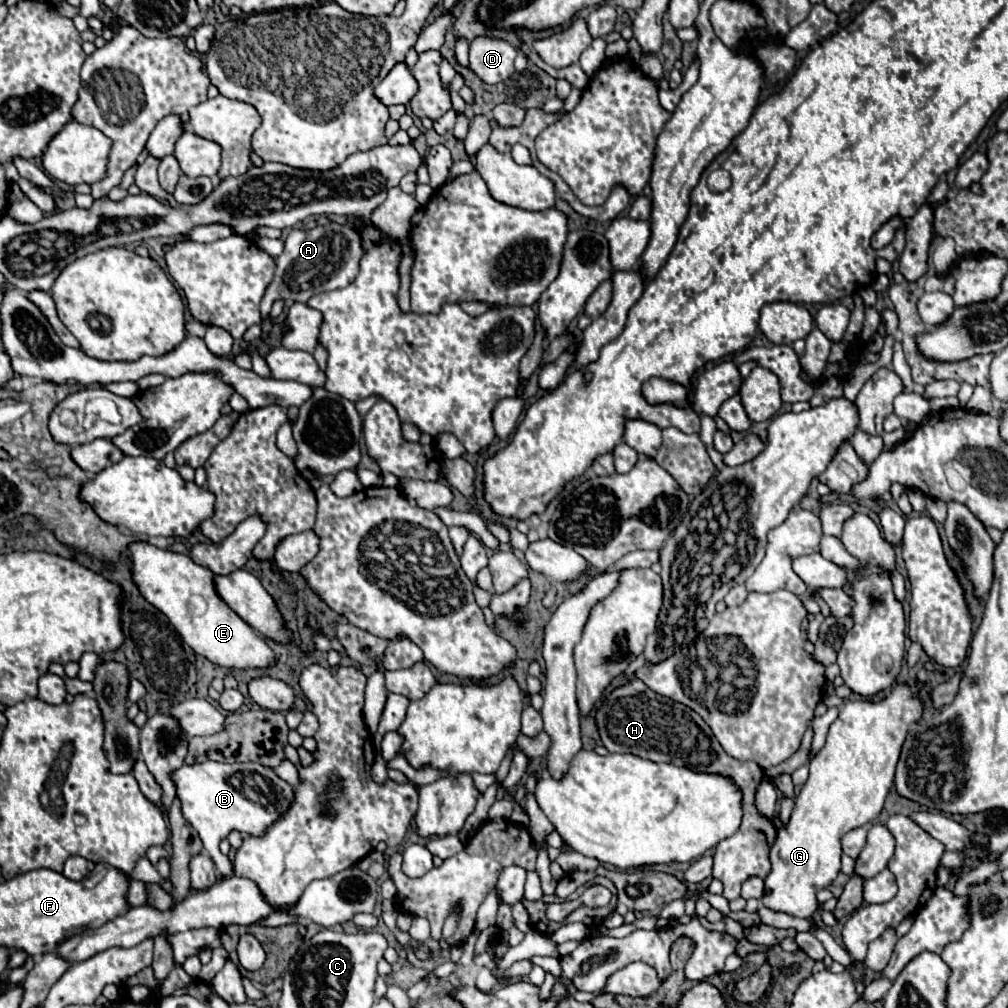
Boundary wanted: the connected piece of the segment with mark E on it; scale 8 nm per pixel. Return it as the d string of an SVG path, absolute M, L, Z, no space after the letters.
M148 541L130 543L128 553L132 561L130 573L142 597L168 617L182 641L188 643L196 653L204 655L216 665L236 669L268 667L276 663L276 657L266 641L258 637L246 621L232 613L224 601L220 601L214 589L214 573L210 569L196 565L184 553L160 549Z

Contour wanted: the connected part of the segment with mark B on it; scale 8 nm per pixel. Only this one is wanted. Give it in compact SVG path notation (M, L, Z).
M206 761L196 765L184 765L174 771L176 793L182 801L182 813L190 825L198 831L204 853L212 857L216 869L222 877L232 875L228 857L218 849L220 841L228 837L230 831L240 831L246 835L264 835L272 821L278 821L292 805L294 787L280 779L272 767L260 763L218 763Z

